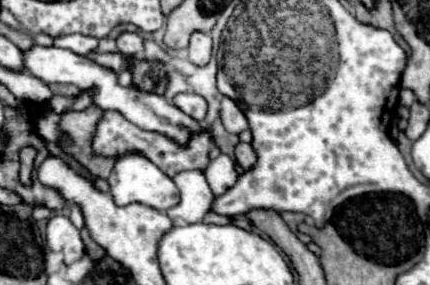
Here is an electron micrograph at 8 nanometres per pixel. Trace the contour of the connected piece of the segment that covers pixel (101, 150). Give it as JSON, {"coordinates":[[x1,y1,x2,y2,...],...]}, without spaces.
{"coordinates":[[104,110,102,118,98,120,96,130,92,134,92,148,94,148,96,156,118,160,118,158,128,156,128,154,142,154,148,160,152,160,170,178,174,178,176,174,180,174,184,170,200,170,200,172,204,172,208,168,208,164,210,164,210,148,212,148,212,144,214,144,214,140,212,140,210,128,204,128,202,132,194,132,186,144,176,144,174,140,170,140,168,136,164,136,160,132,148,132,148,130,138,128,136,124,126,120,116,110]]}

